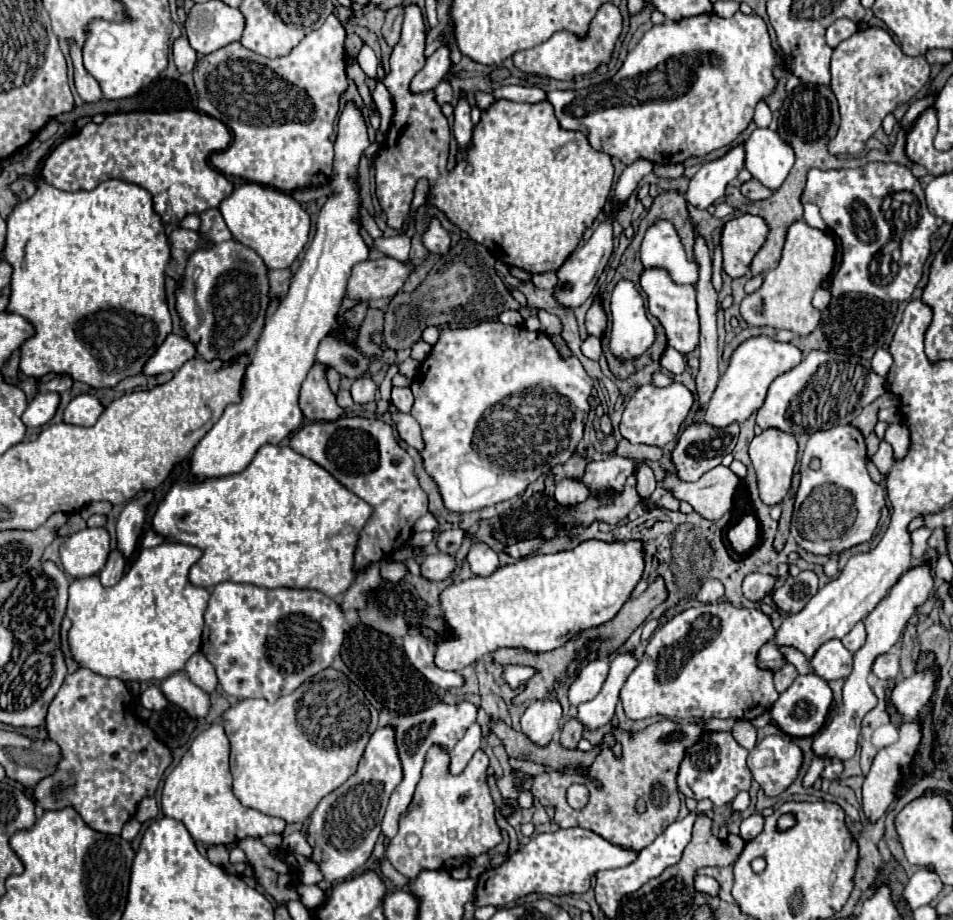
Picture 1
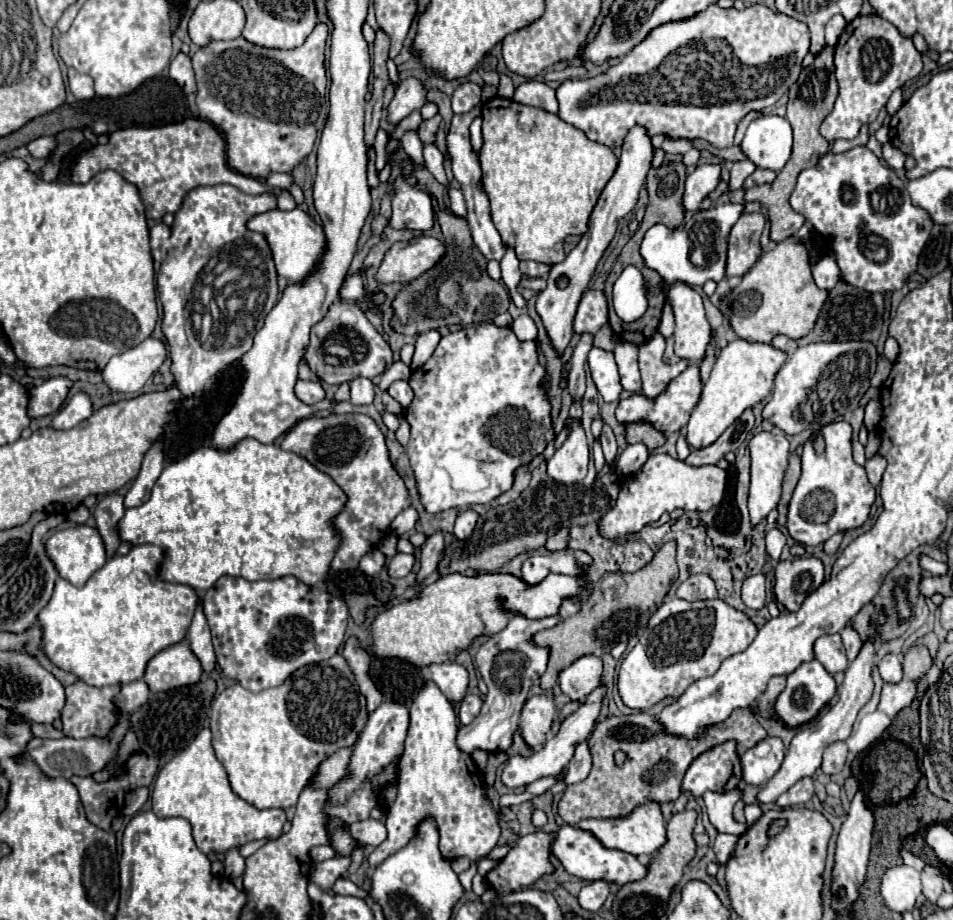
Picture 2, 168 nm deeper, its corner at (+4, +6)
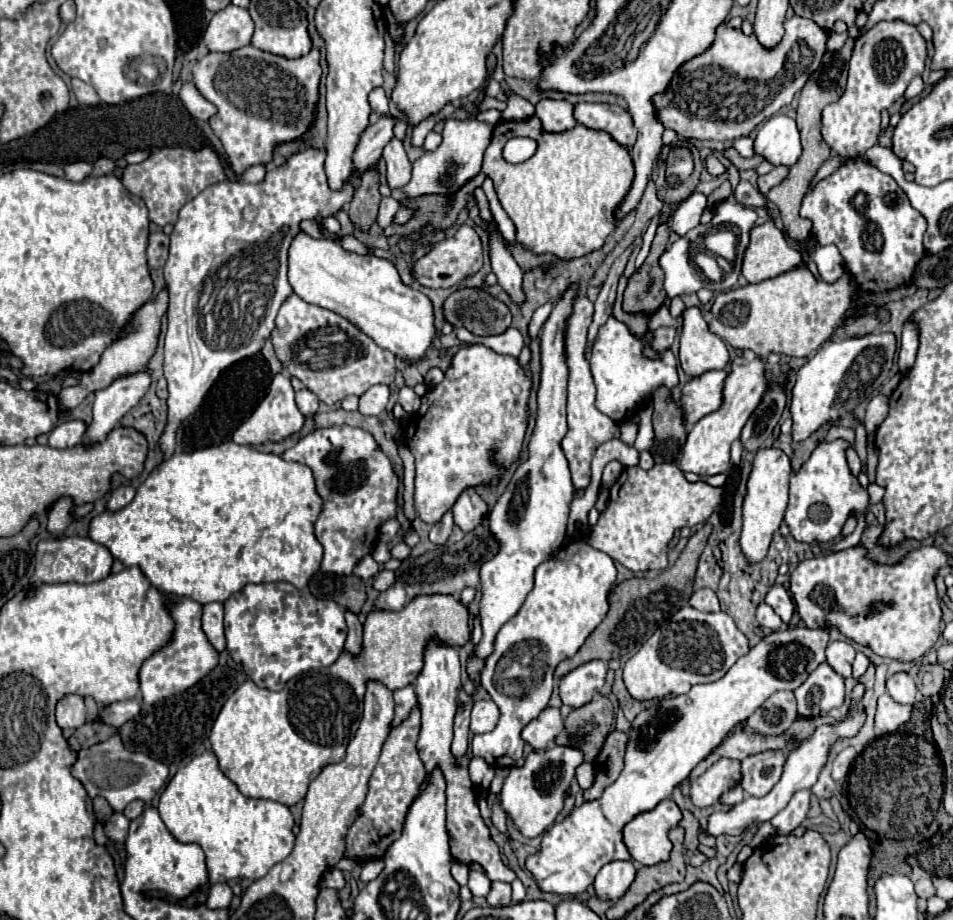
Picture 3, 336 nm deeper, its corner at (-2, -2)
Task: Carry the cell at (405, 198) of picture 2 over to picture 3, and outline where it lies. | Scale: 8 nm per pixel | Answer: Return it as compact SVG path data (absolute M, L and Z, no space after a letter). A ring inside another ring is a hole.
M398 138L390 140L390 144L386 144L382 156L388 166L388 170L386 170L388 186L390 188L404 188L410 182L412 162L408 160L408 154L406 154L402 142Z

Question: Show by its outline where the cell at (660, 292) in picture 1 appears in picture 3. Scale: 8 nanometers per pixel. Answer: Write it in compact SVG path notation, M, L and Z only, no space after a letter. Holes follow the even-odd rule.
M698 306L684 312L680 334L680 366L688 376L700 376L708 370L722 370L730 362L726 344L704 320Z

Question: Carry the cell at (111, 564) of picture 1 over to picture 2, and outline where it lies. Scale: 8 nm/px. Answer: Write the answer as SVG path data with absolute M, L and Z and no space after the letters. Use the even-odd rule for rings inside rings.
M106 494L94 510L94 518L98 524L98 532L106 544L106 554L114 556L116 548L120 546L120 538L116 532L118 520L124 516L124 496L122 494Z

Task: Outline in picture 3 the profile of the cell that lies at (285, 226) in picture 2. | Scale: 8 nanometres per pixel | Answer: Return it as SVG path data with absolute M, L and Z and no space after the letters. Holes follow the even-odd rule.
M298 232L288 250L288 282L304 302L344 316L398 358L418 362L434 340L434 316L428 296L406 286L396 266L386 258L348 252L334 240L316 240L306 232Z

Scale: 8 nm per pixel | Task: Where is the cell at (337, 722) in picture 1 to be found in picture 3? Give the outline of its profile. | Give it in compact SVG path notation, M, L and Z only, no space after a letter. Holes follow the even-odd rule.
M416 596L398 612L374 610L368 614L360 658L342 652L332 666L304 672L280 692L258 688L246 680L226 700L210 732L222 772L248 798L294 806L326 764L342 760L360 724L366 680L378 680L392 691L410 686L422 672L424 650L432 640L444 646L464 646L470 640L468 620L468 606L456 596Z

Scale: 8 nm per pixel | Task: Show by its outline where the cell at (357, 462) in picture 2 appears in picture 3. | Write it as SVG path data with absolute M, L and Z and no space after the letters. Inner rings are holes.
M330 426L300 438L282 454L282 458L302 462L314 472L316 490L324 500L322 514L316 522L316 538L324 546L322 570L350 576L358 560L376 546L380 526L386 520L396 518L398 476L394 474L388 456L370 432L352 426Z

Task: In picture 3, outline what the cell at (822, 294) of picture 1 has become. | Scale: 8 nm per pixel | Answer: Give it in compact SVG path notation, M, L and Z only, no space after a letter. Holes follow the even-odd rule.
M834 244L816 248L816 252L812 254L812 260L816 262L820 278L824 282L836 282L838 278L842 278L842 274L844 274L844 260L842 260L838 248L834 248Z

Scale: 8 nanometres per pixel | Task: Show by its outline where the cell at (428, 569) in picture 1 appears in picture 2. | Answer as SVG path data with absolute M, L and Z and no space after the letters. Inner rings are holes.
M396 554L388 564L386 570L390 578L404 578L414 566L414 556L412 554Z

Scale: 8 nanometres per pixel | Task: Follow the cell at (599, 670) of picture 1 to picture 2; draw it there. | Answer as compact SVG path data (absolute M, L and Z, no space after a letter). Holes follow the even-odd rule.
M582 656L560 672L558 684L570 700L584 700L600 684L600 676L602 660L598 656Z

